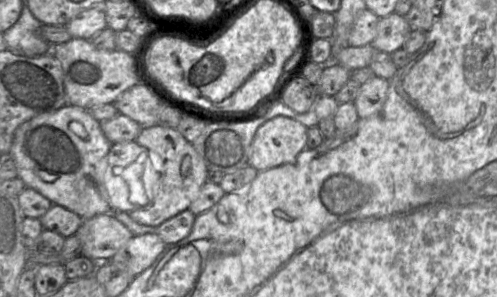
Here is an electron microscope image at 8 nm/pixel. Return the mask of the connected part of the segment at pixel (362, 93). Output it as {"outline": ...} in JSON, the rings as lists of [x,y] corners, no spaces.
{"outline":[[[375,76],[360,86],[353,102],[359,119],[370,118],[382,110],[388,96],[389,81]]]}

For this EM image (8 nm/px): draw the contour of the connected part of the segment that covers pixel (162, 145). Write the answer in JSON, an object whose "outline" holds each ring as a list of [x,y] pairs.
{"outline":[[[159,125],[142,127],[135,141],[148,150],[152,167],[147,168],[144,181],[147,185],[149,177],[152,195],[146,198],[146,203],[140,209],[129,212],[129,215],[139,224],[158,227],[190,207],[207,182],[208,170],[193,144],[177,129]]]}

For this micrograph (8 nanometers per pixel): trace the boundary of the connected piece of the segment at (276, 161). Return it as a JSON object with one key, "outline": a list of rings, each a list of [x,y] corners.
{"outline":[[[276,116],[261,125],[252,141],[249,165],[258,171],[272,169],[295,162],[297,156],[306,149],[308,127],[286,116]]]}

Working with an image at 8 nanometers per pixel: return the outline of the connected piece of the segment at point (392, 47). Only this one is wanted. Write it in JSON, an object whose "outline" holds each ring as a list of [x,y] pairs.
{"outline":[[[393,13],[379,19],[377,35],[370,44],[375,50],[392,54],[402,49],[411,28],[405,17]]]}

